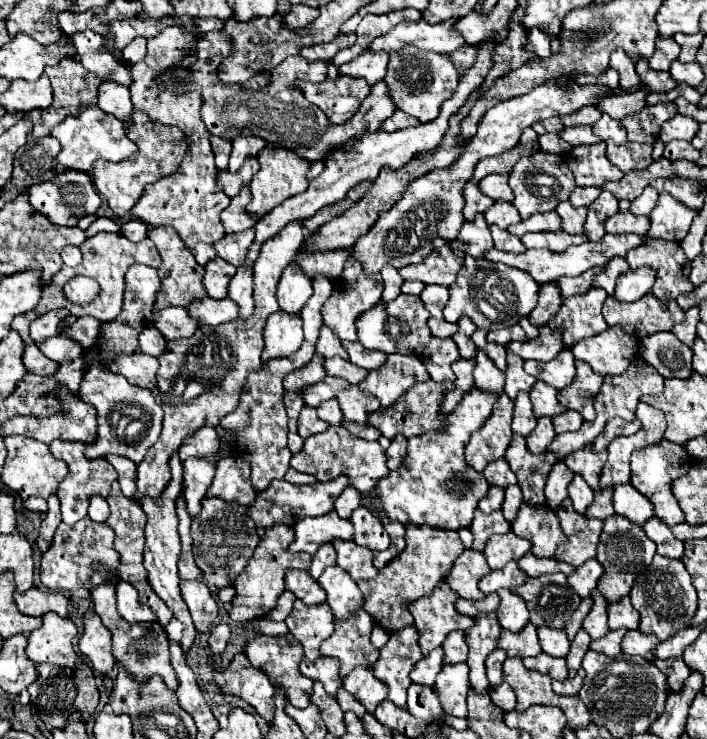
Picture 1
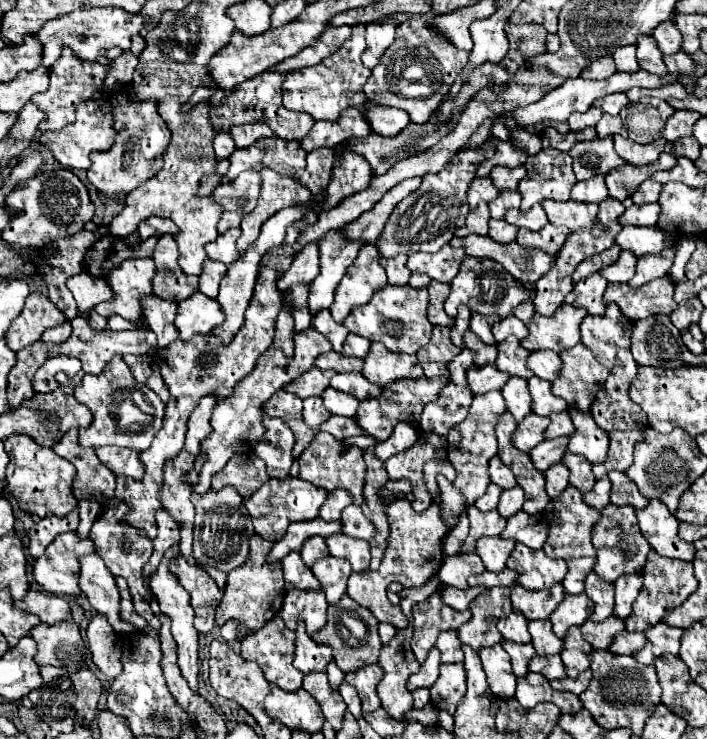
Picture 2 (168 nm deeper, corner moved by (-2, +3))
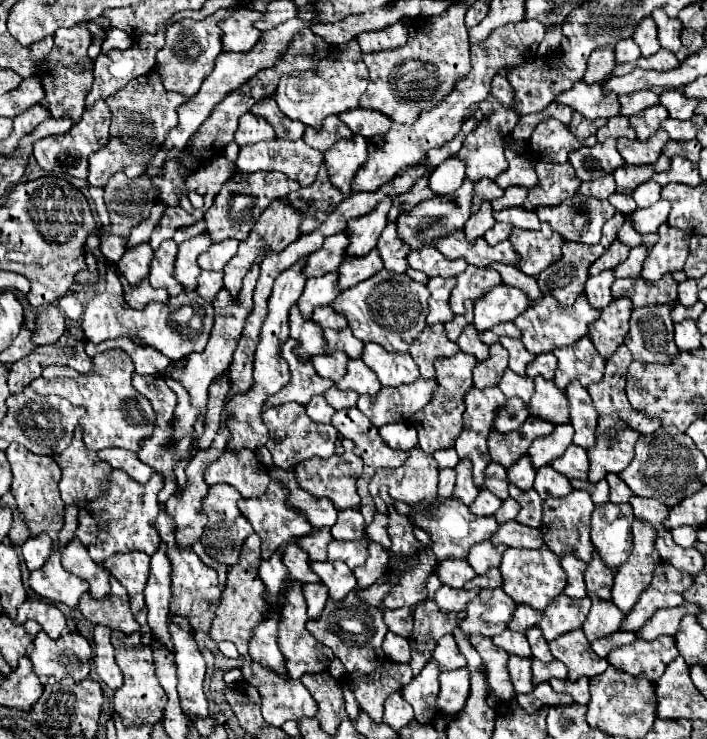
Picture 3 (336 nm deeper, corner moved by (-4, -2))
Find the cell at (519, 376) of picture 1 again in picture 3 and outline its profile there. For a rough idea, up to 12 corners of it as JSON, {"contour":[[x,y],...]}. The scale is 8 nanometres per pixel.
{"contour":[[503,338],[509,352],[509,368],[525,376],[527,364],[535,356],[525,350],[521,340]]}

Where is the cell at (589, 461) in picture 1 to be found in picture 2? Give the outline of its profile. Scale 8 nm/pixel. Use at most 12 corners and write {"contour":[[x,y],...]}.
{"contour":[[569,407],[575,433],[569,451],[591,463],[603,461],[609,449],[607,433],[589,411]]}

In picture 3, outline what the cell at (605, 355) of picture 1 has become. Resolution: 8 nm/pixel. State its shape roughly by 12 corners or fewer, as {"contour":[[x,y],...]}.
{"contour":[[617,298],[589,326],[589,338],[611,358],[629,330],[631,300]]}

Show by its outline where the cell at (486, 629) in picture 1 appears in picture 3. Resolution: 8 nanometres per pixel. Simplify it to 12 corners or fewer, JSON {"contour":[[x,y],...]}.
{"contour":[[485,588],[467,604],[459,628],[493,638],[517,604],[503,588]]}

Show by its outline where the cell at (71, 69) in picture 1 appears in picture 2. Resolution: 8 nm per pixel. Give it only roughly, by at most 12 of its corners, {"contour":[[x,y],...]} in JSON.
{"contour":[[69,47],[49,69],[50,87],[31,101],[45,111],[43,129],[75,121],[75,109],[107,69]]}

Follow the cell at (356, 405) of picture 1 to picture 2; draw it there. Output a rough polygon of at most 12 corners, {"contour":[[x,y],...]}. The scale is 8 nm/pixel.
{"contour":[[337,373],[331,387],[359,401],[377,397],[381,387],[361,373]]}

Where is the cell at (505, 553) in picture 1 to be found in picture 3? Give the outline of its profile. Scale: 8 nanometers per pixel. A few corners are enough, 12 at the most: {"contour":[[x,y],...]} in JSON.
{"contour":[[487,542],[469,550],[467,562],[477,574],[499,566],[505,546]]}

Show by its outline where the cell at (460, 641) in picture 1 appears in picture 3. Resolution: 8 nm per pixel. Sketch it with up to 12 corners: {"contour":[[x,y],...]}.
{"contour":[[451,634],[433,652],[439,670],[467,664]]}

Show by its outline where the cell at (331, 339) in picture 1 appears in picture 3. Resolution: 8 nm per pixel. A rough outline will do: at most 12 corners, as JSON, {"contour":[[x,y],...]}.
{"contour":[[331,306],[315,308],[321,328],[345,330],[347,320]]}

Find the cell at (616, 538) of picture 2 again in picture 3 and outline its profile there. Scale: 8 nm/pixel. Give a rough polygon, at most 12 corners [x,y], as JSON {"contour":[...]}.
{"contour":[[631,504],[591,516],[591,542],[609,568],[631,554]]}

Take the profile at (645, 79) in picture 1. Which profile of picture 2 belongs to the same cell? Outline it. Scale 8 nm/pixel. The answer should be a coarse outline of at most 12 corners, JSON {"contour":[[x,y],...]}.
{"contour":[[653,37],[637,39],[641,69],[665,75],[665,63]]}

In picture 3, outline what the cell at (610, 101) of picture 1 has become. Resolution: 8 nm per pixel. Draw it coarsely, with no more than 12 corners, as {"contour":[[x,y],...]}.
{"contour":[[577,82],[555,102],[589,120],[619,116],[617,94]]}

